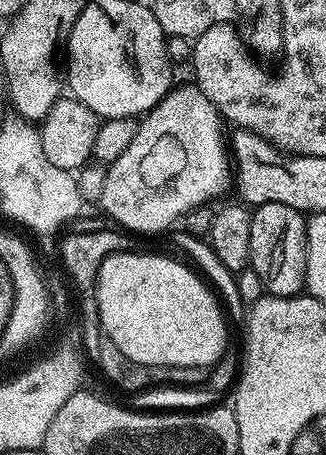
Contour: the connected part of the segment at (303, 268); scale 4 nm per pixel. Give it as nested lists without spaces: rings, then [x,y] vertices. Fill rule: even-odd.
[[[266,203],[252,209],[250,268],[258,271],[265,290],[274,297],[295,297],[305,288],[308,275],[308,226],[305,214],[282,203]]]

